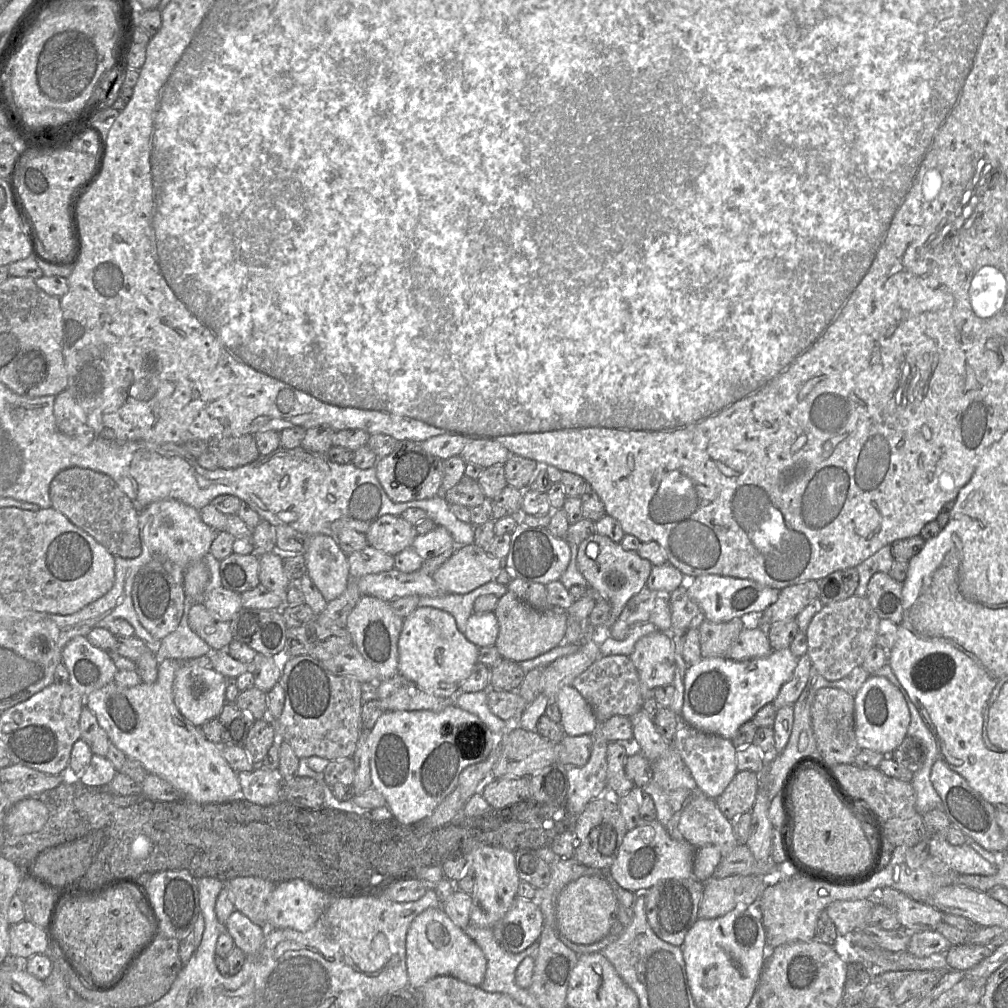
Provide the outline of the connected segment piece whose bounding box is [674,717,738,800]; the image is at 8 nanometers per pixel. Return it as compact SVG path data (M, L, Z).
M681 717L674 738L674 748L679 752L703 794L714 800L724 792L738 772L737 749L731 739L695 729L687 725Z

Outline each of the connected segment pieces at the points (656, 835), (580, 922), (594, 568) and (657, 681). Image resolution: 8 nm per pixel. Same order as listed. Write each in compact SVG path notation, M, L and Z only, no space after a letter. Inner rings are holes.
M657 819L641 822L634 829L627 831L609 872L624 889L629 889L636 894L643 893L660 881L693 879L695 849L687 841L681 842L671 838Z
M595 875L582 876L570 882L558 896L555 913L556 935L559 931L563 937L575 944L593 944L606 937L614 927L617 910L616 893L606 879Z
M594 533L578 545L577 567L588 586L598 591L611 605L611 614L603 625L610 628L620 617L629 600L647 585L653 565L639 556L637 551L627 550L609 537Z
M656 631L640 638L629 658L643 685L653 690L673 683L676 669L674 653L669 633Z

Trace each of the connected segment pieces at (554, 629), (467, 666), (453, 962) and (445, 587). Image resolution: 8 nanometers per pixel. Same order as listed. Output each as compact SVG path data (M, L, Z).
M507 591L498 599L494 610L499 623L495 646L502 659L517 663L538 657L562 644L565 640L567 612L557 608L537 610Z
M417 607L403 620L398 640L398 674L424 691L455 698L477 663L479 648L459 631L455 618L433 607Z
M442 907L429 908L410 924L406 936L406 967L409 986L414 991L437 976L453 976L473 986L484 980L487 960L479 946L456 926Z
M474 544L457 546L453 554L431 577L445 594L466 594L493 581L503 566L503 560L490 556L484 549Z

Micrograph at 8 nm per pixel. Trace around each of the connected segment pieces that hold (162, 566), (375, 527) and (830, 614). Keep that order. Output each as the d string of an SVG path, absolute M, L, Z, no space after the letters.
M155 557L135 576L132 587L134 609L142 626L157 640L175 631L182 619L185 571L167 557Z
M386 514L378 518L365 535L368 545L394 556L410 548L418 534L401 516Z
M853 595L843 601L824 605L813 617L806 632L807 654L812 666L829 681L848 676L856 667L862 665L869 650L877 646L879 622L880 617L866 597Z

